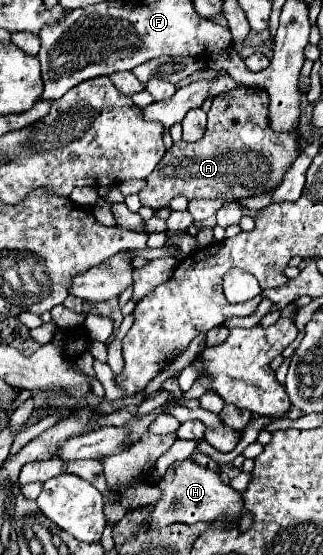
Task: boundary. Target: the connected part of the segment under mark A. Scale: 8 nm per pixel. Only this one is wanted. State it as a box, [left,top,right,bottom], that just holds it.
[140,87,298,211]

